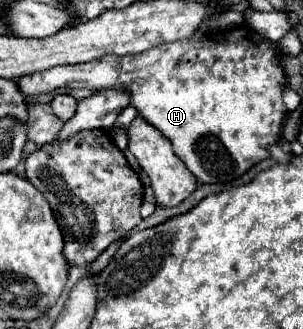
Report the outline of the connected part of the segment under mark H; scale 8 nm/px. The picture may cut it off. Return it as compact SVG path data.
M233 28L219 36L195 32L195 36L187 40L155 46L139 54L125 54L121 58L115 54L105 54L83 64L55 66L27 74L17 78L17 88L25 96L37 96L59 88L101 90L107 86L123 86L125 90L131 90L131 104L139 108L141 116L173 144L173 152L201 184L225 184L237 180L251 166L269 158L267 146L279 142L281 138L281 124L287 112L283 104L287 80L281 60L275 54L277 52L271 42L261 40L261 36L247 32L245 28Z

